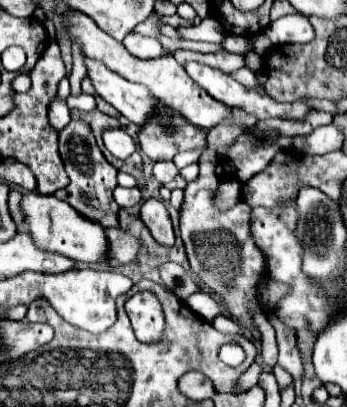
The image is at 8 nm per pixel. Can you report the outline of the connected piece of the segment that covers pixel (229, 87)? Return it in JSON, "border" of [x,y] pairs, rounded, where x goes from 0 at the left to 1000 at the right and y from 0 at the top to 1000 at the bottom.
{"border":[[[548,152],[536,157],[536,177],[542,187],[594,226],[605,231],[617,246],[651,256],[657,265],[697,265],[703,275],[726,280],[738,295],[767,295],[767,290],[824,290],[824,295],[876,295],[888,285],[888,275],[899,270],[888,256],[876,251],[795,251],[784,246],[761,216],[709,216],[697,211],[692,201],[680,201],[669,187],[657,187],[651,177],[640,172],[622,172],[622,167],[605,167],[605,162],[588,162],[588,157],[571,157],[571,152]]]}

